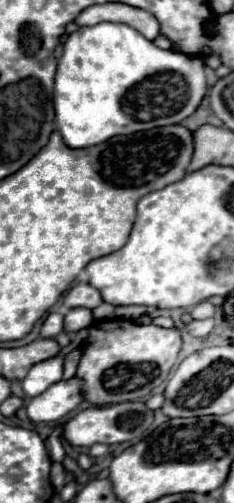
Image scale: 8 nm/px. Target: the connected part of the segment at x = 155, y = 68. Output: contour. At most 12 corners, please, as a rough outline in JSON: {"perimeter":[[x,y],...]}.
{"perimeter":[[127,24],[69,34],[55,124],[69,148],[179,124],[203,60]]}

